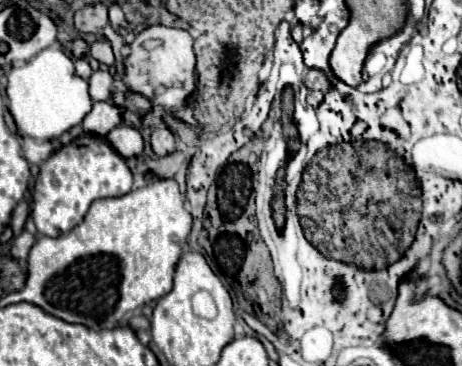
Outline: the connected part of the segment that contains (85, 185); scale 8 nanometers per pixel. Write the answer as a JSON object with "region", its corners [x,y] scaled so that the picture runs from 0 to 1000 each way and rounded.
{"region":[[[197,372],[180,393],[145,393],[119,410],[84,459],[71,525],[71,601],[93,645],[128,645],[167,617],[201,546],[266,536],[284,519],[288,475],[227,377]]]}

